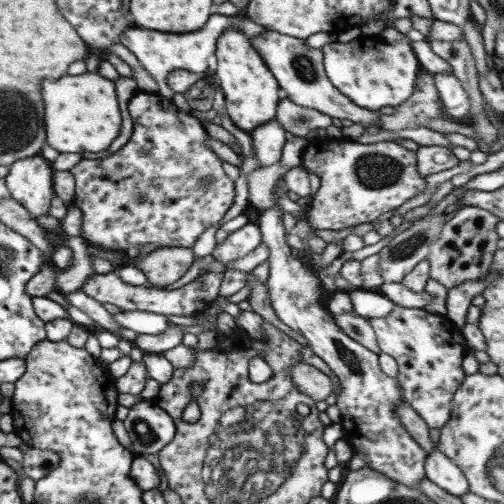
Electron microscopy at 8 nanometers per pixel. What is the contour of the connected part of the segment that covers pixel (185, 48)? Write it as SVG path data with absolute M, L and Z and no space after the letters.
M211 14L207 24L195 33L164 33L132 26L120 35L120 43L136 56L136 60L140 62L140 66L154 78L159 88L157 94L160 97L172 100L175 92L168 86L168 74L176 70L188 70L198 76L205 74L206 69L208 69L208 58L215 54L218 38L224 33L224 30L230 27L244 29L244 34L249 38L262 35L266 29L265 26L260 26L256 22L252 22L247 16L240 17L236 15L228 17L221 14Z

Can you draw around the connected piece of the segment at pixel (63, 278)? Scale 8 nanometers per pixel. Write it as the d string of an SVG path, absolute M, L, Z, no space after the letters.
M81 236L68 238L66 247L73 252L71 265L66 270L57 269L55 272L55 287L62 294L81 290L84 281L95 273L87 246L88 242Z

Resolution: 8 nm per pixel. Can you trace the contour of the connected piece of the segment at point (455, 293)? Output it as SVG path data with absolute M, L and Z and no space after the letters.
M484 278L476 279L473 281L466 281L454 289L450 289L447 294L447 316L448 320L458 327L464 327L468 308L470 308L471 300L483 294L486 285Z

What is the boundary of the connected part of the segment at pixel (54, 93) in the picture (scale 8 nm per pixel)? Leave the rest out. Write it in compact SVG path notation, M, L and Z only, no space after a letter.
M87 71L80 76L62 76L58 80L44 80L42 98L46 102L48 144L58 152L102 152L120 134L122 114L120 114L116 92L114 92L114 81L103 78L98 72Z

